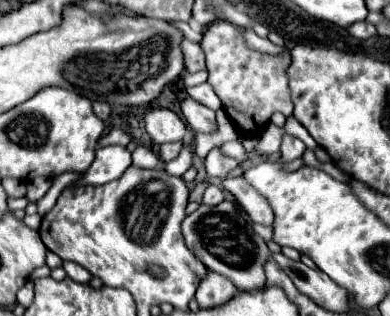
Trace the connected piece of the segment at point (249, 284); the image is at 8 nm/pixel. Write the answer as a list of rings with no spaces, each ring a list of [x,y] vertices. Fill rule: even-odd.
[[[224,200],[218,206],[200,204],[200,208],[182,222],[182,234],[194,256],[200,258],[208,270],[230,278],[238,290],[258,290],[264,286],[264,262],[270,258],[270,250],[234,202]]]

